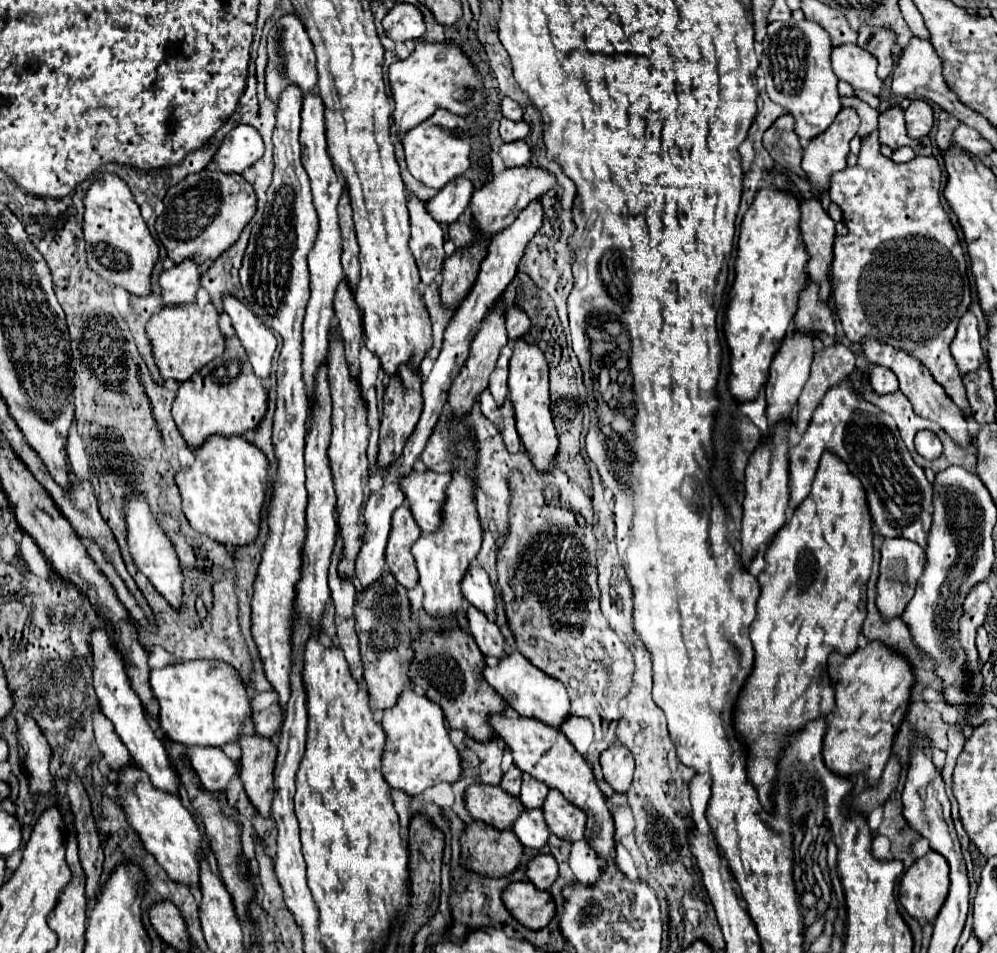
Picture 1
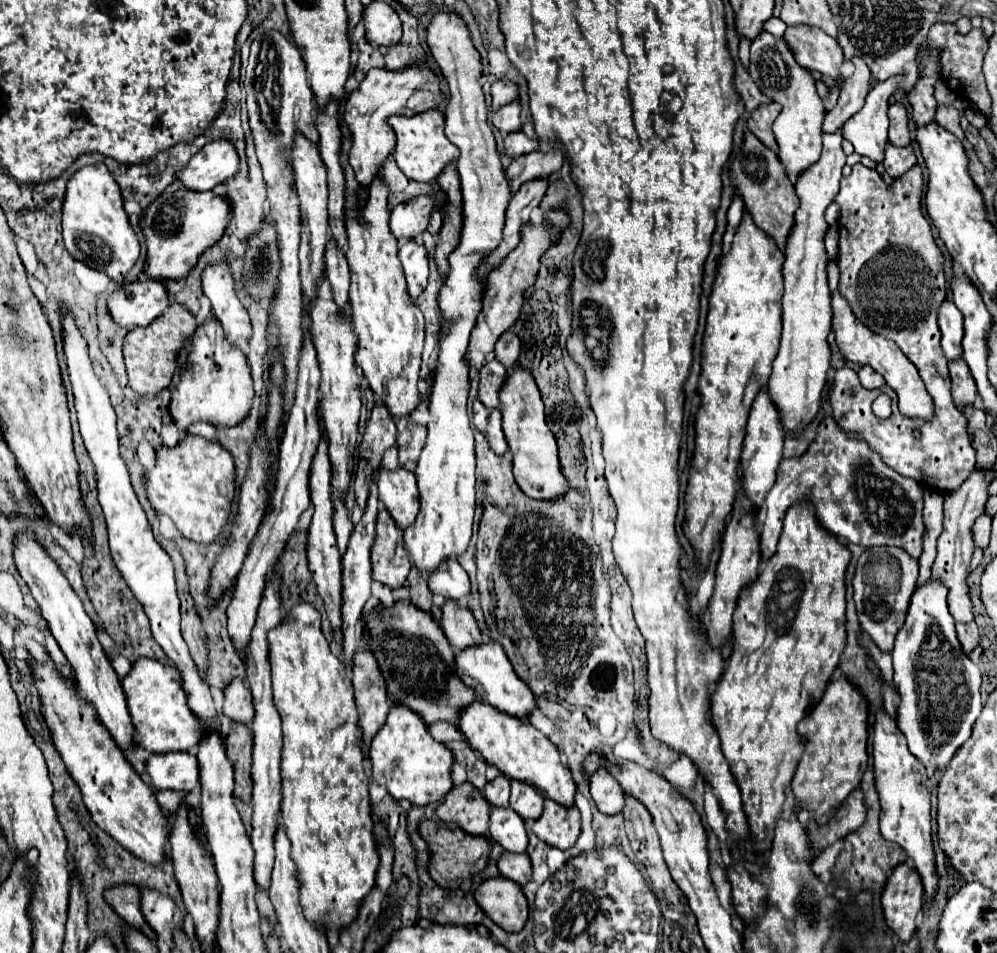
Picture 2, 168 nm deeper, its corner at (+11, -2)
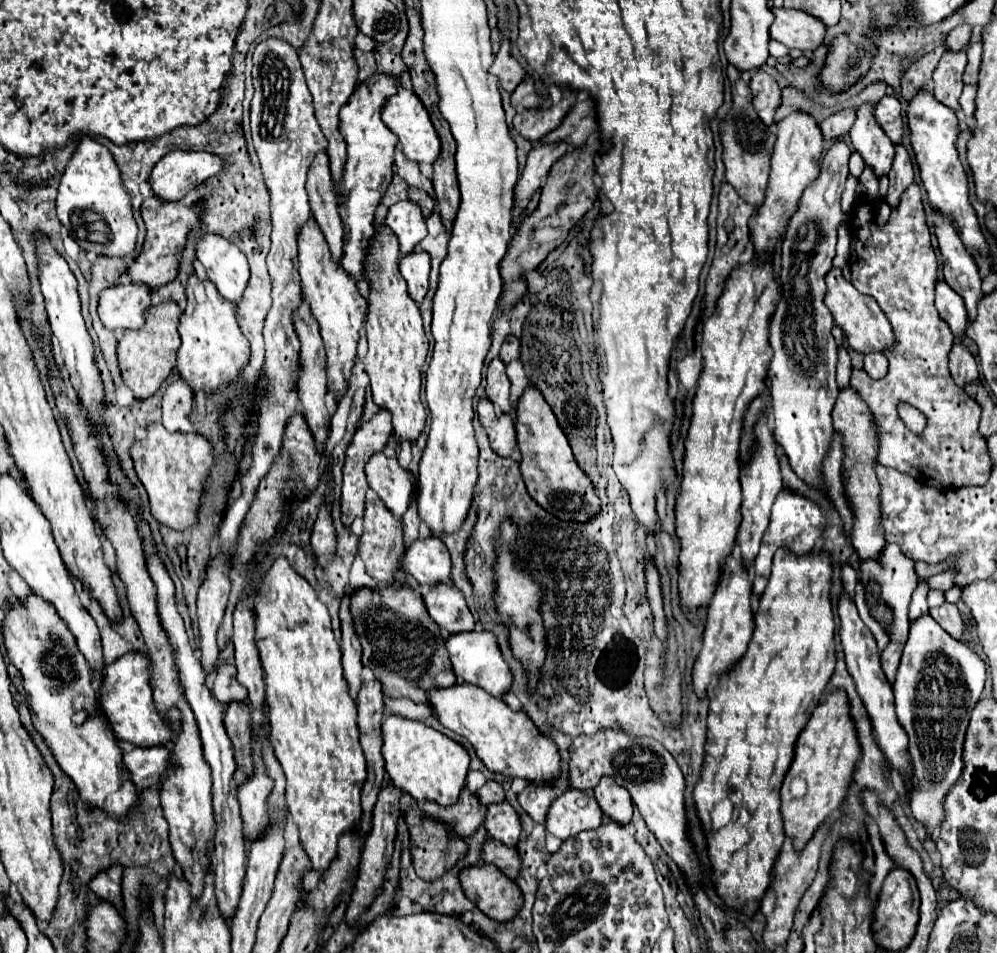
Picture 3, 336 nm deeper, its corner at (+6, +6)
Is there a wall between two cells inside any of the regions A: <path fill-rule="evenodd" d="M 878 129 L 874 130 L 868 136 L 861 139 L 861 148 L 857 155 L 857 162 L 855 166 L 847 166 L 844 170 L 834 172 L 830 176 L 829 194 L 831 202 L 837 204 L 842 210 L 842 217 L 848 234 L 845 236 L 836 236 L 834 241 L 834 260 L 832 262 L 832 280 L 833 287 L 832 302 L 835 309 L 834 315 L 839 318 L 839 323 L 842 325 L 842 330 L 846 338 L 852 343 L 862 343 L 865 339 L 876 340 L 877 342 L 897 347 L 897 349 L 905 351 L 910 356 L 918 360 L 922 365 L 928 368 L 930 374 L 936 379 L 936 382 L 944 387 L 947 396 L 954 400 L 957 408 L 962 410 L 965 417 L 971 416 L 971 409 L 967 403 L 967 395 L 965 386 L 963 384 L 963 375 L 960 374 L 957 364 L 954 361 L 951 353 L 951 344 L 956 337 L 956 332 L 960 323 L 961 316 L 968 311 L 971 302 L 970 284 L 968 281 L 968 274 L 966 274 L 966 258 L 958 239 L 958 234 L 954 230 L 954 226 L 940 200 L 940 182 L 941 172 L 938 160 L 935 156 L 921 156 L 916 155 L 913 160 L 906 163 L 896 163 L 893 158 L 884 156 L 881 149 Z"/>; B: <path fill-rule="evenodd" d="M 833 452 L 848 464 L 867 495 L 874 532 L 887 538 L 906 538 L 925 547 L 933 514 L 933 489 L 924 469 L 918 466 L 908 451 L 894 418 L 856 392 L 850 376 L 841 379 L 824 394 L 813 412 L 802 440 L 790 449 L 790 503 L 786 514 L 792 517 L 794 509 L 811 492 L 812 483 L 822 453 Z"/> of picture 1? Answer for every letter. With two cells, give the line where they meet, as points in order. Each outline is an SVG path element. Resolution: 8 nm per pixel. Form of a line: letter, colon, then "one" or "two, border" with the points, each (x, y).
A: one
B: one

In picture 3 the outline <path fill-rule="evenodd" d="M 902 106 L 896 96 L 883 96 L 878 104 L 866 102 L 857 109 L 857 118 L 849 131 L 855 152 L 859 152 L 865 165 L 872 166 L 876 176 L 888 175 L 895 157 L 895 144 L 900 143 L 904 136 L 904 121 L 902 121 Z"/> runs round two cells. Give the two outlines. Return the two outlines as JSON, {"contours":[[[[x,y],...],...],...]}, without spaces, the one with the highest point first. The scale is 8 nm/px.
{"contours":[[[[883,96],[875,105],[874,114],[882,130],[893,144],[898,144],[904,136],[904,121],[902,121],[902,106],[896,96]]],[[[866,102],[857,109],[857,118],[849,131],[855,152],[859,152],[865,165],[872,166],[876,176],[888,175],[895,157],[895,144],[880,127],[874,114],[874,104]]]]}

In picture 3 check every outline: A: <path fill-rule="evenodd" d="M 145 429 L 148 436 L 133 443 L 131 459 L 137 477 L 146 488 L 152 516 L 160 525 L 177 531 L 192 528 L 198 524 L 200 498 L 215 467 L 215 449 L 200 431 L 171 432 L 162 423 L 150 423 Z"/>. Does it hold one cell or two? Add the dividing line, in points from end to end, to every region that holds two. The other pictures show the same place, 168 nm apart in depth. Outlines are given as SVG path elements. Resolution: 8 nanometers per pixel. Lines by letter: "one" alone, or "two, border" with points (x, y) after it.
A: one

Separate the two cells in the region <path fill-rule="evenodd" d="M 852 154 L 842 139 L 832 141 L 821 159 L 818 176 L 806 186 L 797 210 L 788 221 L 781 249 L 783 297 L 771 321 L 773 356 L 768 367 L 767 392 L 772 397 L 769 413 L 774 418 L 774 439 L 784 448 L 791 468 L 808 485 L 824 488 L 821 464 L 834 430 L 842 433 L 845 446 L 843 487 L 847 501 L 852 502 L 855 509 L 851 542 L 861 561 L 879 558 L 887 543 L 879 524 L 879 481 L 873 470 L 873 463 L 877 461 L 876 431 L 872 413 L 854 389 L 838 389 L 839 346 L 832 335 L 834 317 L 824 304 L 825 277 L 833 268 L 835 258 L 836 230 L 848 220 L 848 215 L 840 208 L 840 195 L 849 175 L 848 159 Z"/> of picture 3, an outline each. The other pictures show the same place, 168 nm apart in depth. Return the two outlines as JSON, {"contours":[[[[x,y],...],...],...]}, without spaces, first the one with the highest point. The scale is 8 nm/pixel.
{"contours":[[[[842,139],[832,141],[821,159],[818,176],[806,186],[797,210],[788,221],[781,249],[783,297],[772,317],[770,330],[773,356],[768,367],[767,392],[772,397],[769,413],[774,418],[773,436],[784,448],[791,468],[808,485],[817,488],[824,488],[821,464],[835,430],[832,411],[839,396],[839,346],[832,335],[834,317],[824,304],[825,277],[833,268],[836,230],[848,220],[840,208],[840,195],[849,175],[848,159],[852,154]]],[[[846,387],[839,391],[832,411],[833,427],[843,435],[843,445],[845,446],[844,461],[842,461],[842,474],[845,475],[844,485],[845,497],[852,502],[855,509],[855,523],[851,530],[851,542],[857,552],[859,560],[877,559],[881,551],[886,546],[879,524],[880,517],[880,493],[879,481],[876,472],[873,470],[873,463],[877,461],[877,441],[874,440],[876,434],[872,423],[872,413],[865,407],[852,387]]]]}

